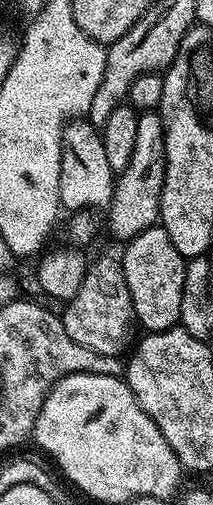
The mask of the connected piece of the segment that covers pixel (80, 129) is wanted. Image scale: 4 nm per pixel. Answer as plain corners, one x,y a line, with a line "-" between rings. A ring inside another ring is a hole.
76,117
64,125
60,138
60,206
69,212
107,208
112,199
114,173
106,161
100,131
87,118
-
69,207
69,209
68,209

